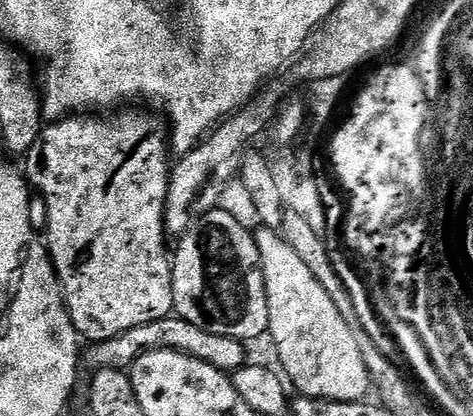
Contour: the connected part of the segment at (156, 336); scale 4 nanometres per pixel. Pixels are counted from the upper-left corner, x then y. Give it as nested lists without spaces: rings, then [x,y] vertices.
[[[171,316],[164,320],[152,320],[152,324],[140,324],[140,328],[132,328],[112,340],[93,343],[90,351],[85,351],[84,362],[90,365],[91,371],[95,370],[126,370],[133,366],[137,358],[149,350],[175,350],[181,354],[192,356],[196,360],[204,360],[204,364],[212,364],[221,374],[231,376],[247,365],[247,348],[241,341],[232,336],[213,335],[203,328],[196,328],[188,320]]]

